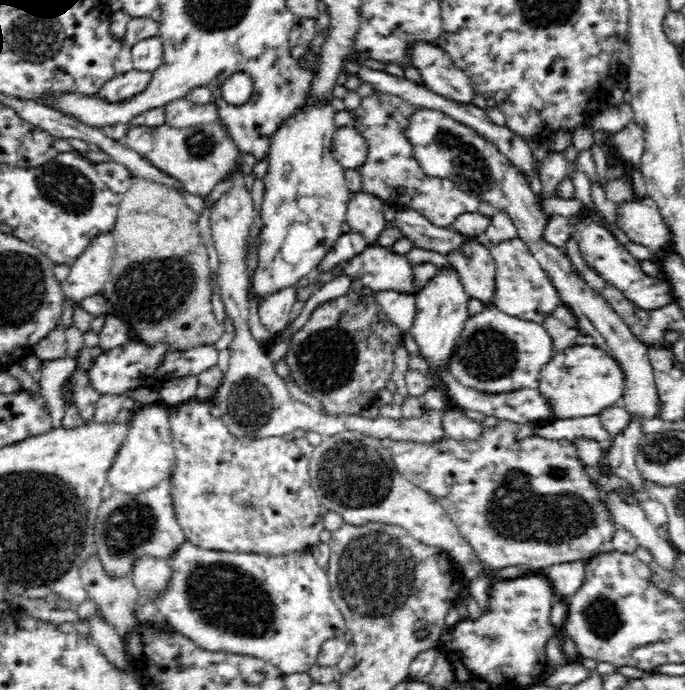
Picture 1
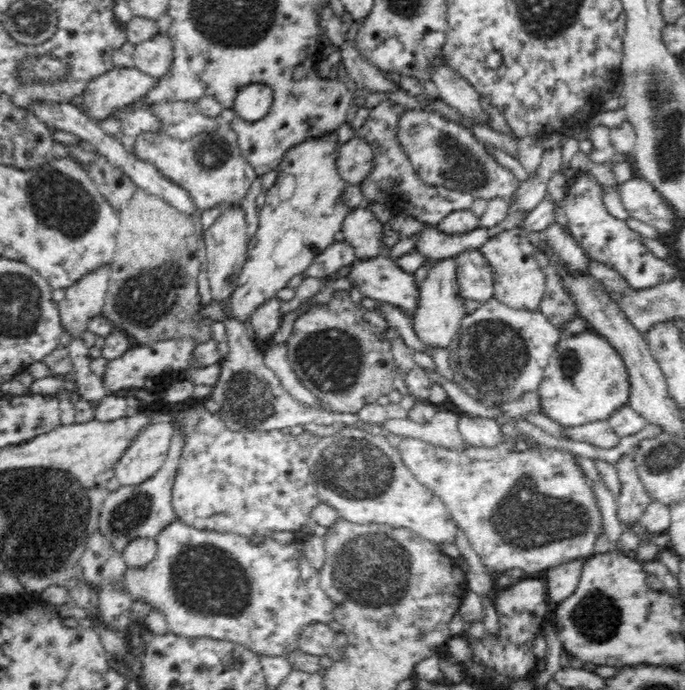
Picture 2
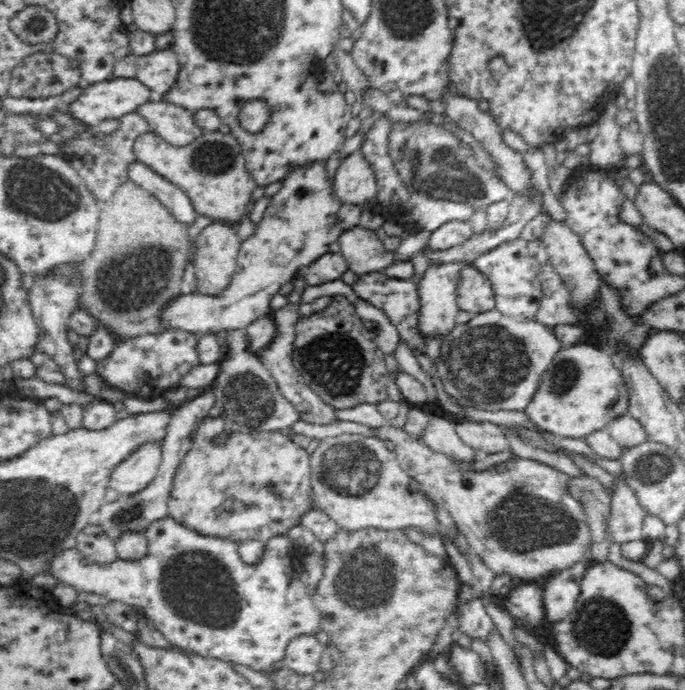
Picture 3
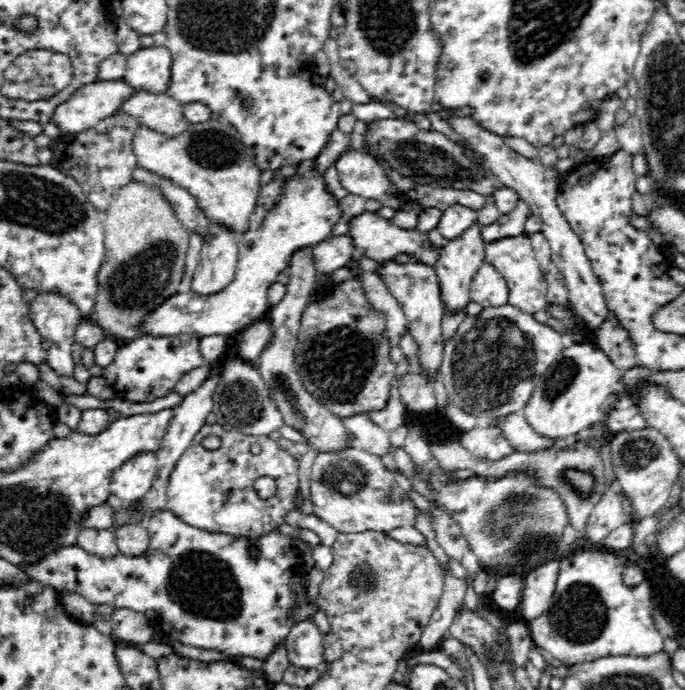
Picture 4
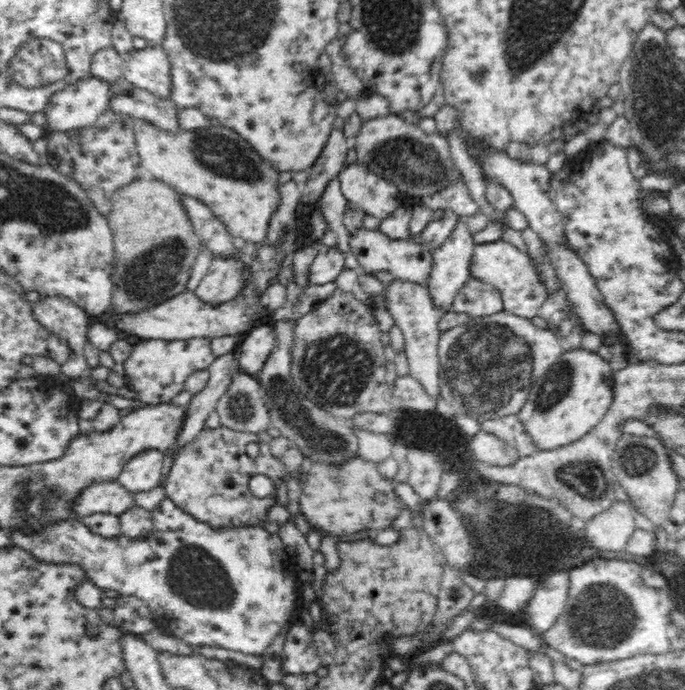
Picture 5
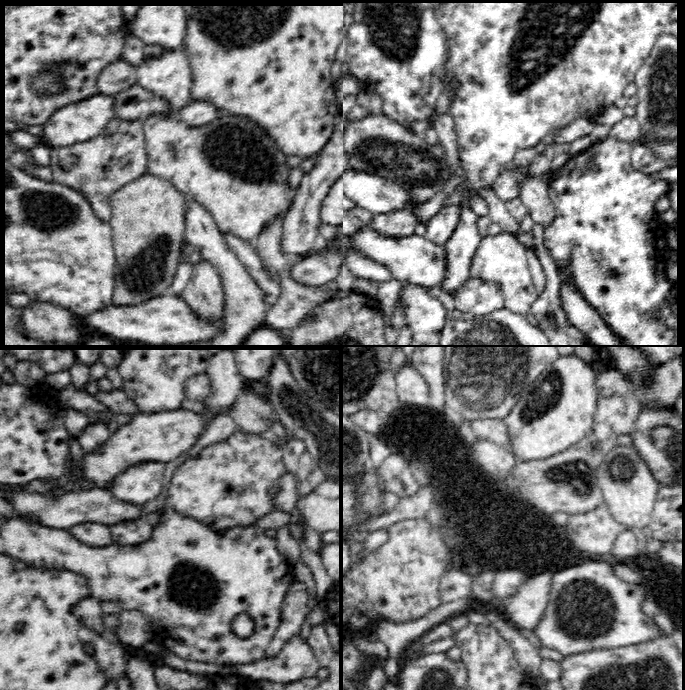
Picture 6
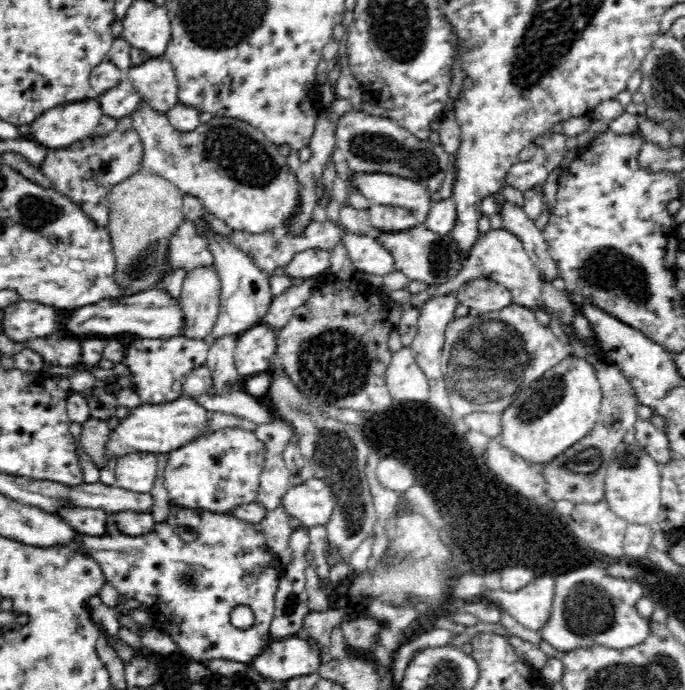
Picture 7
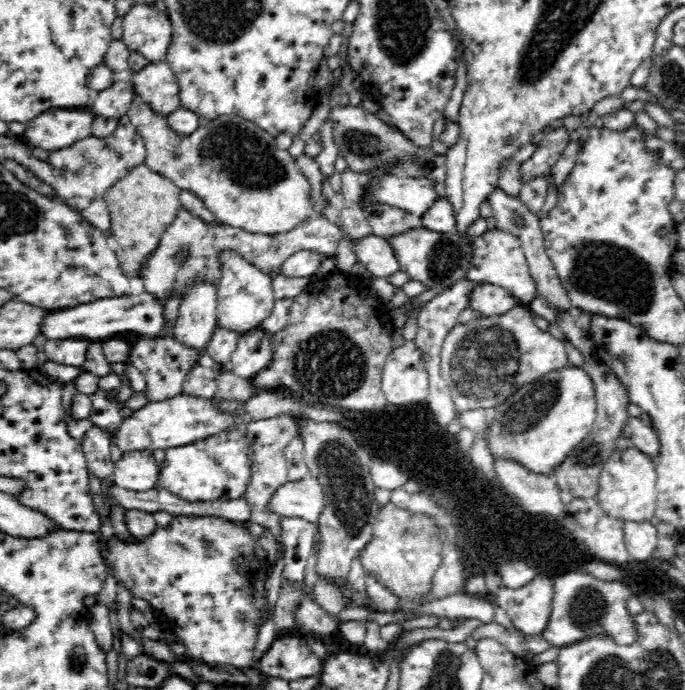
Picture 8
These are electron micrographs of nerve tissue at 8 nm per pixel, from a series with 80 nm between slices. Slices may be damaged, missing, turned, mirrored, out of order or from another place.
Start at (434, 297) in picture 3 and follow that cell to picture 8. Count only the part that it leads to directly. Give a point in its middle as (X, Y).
(547, 34)

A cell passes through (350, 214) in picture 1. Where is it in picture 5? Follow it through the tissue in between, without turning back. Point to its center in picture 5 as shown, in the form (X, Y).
(375, 253)

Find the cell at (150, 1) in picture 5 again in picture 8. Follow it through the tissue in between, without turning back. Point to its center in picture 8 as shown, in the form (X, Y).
(147, 29)

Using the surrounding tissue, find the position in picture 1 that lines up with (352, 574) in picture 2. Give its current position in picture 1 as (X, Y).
(357, 580)

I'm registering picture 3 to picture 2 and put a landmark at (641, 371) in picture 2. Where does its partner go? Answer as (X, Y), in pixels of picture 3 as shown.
(641, 380)

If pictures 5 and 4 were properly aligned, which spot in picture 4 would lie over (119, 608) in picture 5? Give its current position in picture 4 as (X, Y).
(122, 625)

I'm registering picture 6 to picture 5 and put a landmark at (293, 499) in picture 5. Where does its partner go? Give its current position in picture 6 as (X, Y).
(305, 503)

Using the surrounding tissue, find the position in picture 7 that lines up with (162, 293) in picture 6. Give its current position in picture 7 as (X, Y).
(161, 289)

